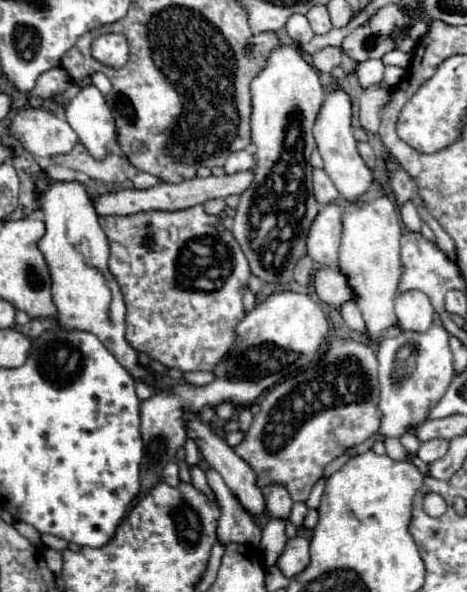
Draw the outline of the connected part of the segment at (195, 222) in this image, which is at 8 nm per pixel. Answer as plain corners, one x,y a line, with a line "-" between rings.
195,205
191,209
183,209
183,211
145,211
145,213
135,213
135,215
105,215
99,219
109,245
111,245
111,255
109,255
109,271
113,273
113,277
117,279
125,305
127,305
127,331
125,331
125,339
127,343
137,351
137,353
147,353
151,359
163,363
165,367
173,367
179,371
213,371
213,367
221,361
221,357
231,349
233,341
235,341
235,325
237,321
241,321
241,317
245,315
243,309
243,289
247,287
247,277
249,277
249,263
247,257
243,255
241,247
237,245
235,237
231,235
231,231
223,229
221,225
221,217
213,217
207,215
203,205

